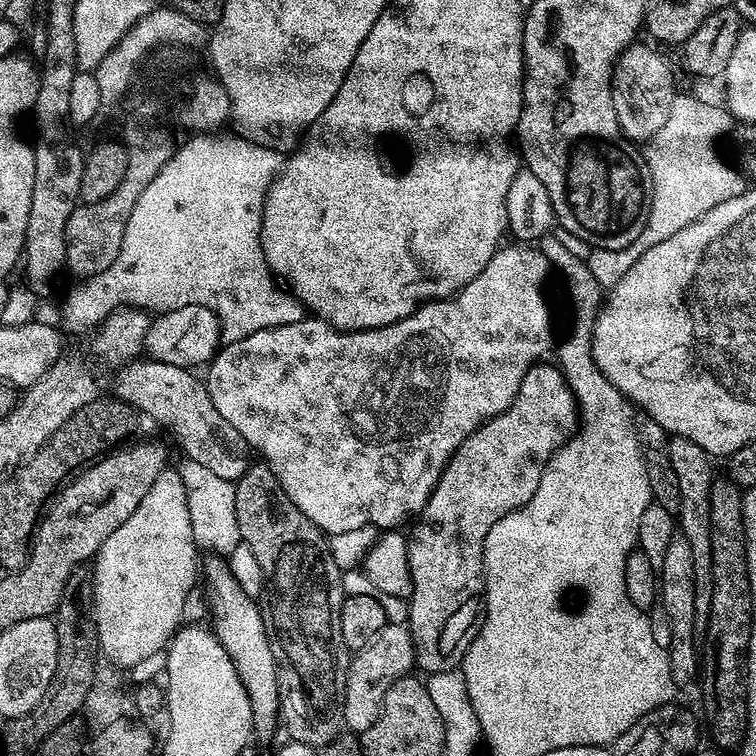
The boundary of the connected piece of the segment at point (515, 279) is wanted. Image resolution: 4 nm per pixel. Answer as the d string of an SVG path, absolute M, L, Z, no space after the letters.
M513 243L513 248L501 246L486 262L486 270L466 285L461 292L446 300L429 300L420 305L415 312L402 318L396 324L384 328L363 328L360 332L346 332L335 328L319 318L305 318L290 326L278 326L258 330L233 344L224 344L207 365L206 383L208 393L214 402L214 408L238 434L247 442L249 449L261 452L263 463L271 468L280 479L280 485L286 490L290 502L306 514L329 537L344 531L358 530L372 525L377 530L392 530L403 520L411 521L426 506L442 470L448 459L466 442L473 430L485 420L502 414L514 402L522 386L526 370L541 359L540 356L552 344L552 312L548 309L548 300L544 297L544 287L548 284L550 265L546 257L536 246Z

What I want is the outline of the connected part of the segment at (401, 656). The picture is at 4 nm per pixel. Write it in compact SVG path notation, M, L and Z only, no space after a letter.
M403 623L385 624L383 630L348 661L348 677L344 695L345 725L356 734L367 730L379 718L380 708L383 706L387 691L416 667L416 646L412 643L412 636L407 627Z

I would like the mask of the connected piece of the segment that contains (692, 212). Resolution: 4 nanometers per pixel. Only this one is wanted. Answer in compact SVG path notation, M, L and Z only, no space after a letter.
M677 94L672 99L670 118L666 118L662 130L658 130L658 134L654 134L642 148L644 165L652 164L648 169L648 177L652 180L652 224L642 226L642 233L648 236L648 244L658 246L658 242L670 238L670 234L678 234L678 230L690 226L690 222L701 220L710 210L714 210L714 206L735 196L741 196L746 191L746 177L743 171L735 163L727 164L720 157L720 139L728 132L728 120L730 121L730 113L727 107L720 105L719 108L708 100L699 100L696 96L684 94Z

